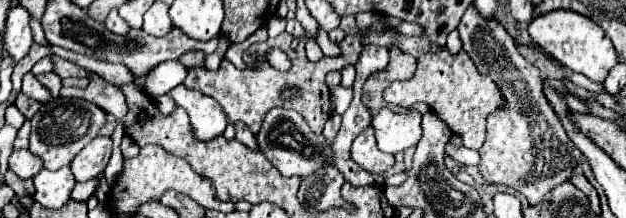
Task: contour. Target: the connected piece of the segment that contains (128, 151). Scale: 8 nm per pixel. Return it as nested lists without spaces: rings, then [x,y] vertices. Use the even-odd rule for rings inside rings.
[[[122,137],[122,145],[120,145],[120,149],[122,149],[122,155],[124,155],[125,159],[133,158],[138,155],[138,151],[140,151],[140,147],[138,147],[138,143],[134,143],[130,137]]]

